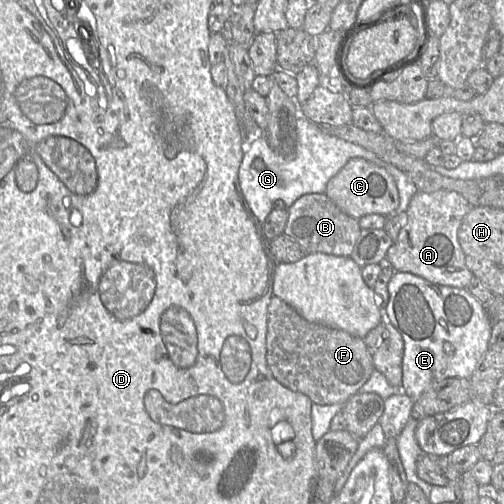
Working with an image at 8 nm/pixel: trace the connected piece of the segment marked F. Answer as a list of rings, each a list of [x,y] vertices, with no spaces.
[[[275,295],[271,297],[267,310],[267,365],[279,383],[306,395],[312,403],[346,403],[375,370],[362,338],[327,325],[308,322]]]

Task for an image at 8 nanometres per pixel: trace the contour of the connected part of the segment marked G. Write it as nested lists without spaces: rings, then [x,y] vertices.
[[[299,114],[296,120],[297,146],[292,159],[286,159],[273,151],[265,136],[257,136],[246,142],[246,148],[238,170],[242,194],[255,217],[263,223],[273,209],[276,200],[282,200],[288,208],[302,195],[324,193],[327,182],[336,175],[351,158],[363,158],[383,167],[394,179],[399,205],[395,213],[405,212],[413,195],[418,191],[412,180],[394,165],[383,161],[373,152],[329,134],[321,126]]]

